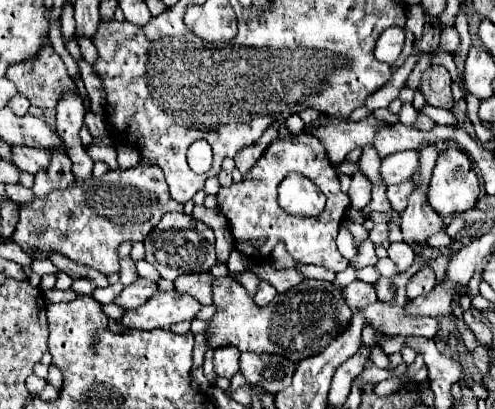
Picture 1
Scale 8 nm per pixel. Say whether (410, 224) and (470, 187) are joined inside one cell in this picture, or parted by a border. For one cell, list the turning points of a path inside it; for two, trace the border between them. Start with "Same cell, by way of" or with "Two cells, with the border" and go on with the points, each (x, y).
Two cells, with the border (439, 152), (432, 171), (426, 199), (428, 205), (444, 219)

